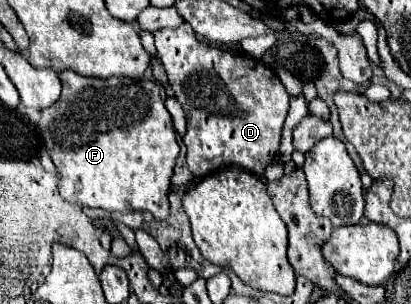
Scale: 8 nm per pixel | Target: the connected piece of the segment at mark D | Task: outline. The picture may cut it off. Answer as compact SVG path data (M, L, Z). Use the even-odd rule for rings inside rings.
M188 23L178 29L160 29L154 37L158 59L166 69L174 97L186 113L188 131L184 145L188 149L190 173L206 177L222 167L238 165L262 175L266 165L278 155L280 133L288 115L290 99L278 75L260 59L236 55L200 41Z

